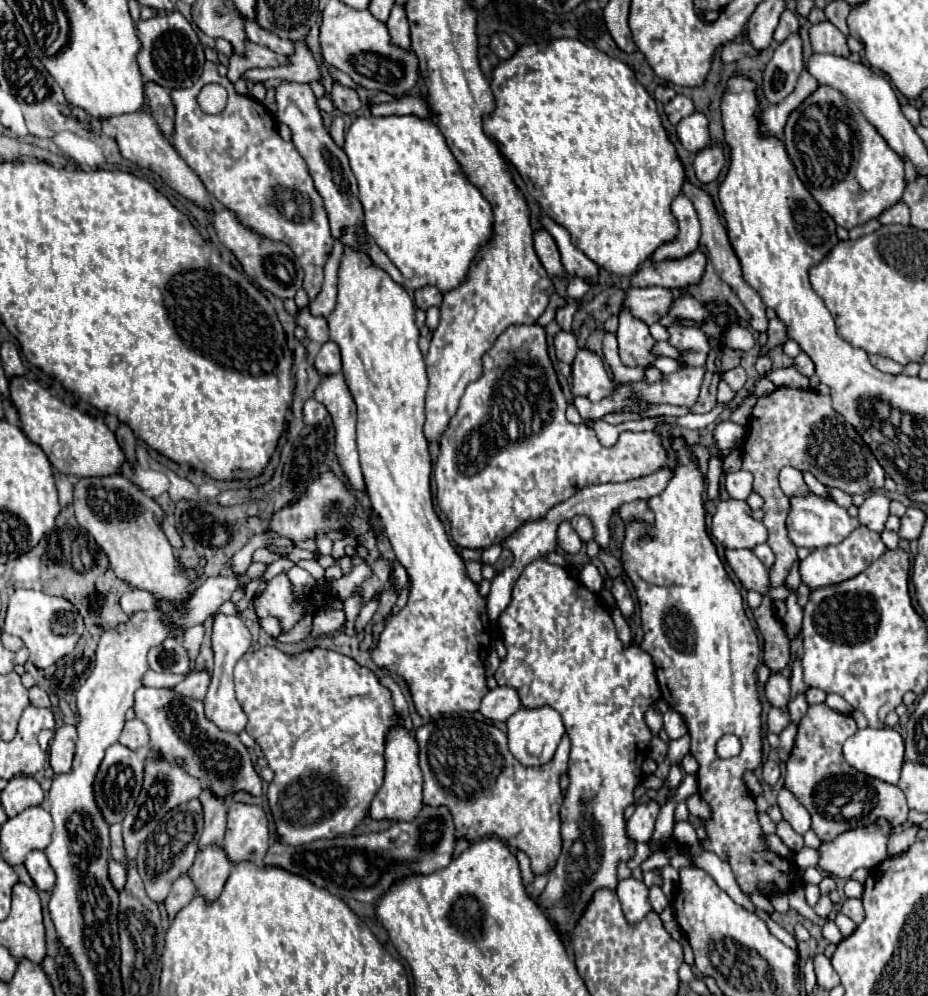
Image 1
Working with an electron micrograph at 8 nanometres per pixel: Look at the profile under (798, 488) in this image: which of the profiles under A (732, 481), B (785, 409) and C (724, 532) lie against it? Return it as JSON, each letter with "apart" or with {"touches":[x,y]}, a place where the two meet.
{"A":"apart","B":{"touches":[778,477]},"C":"apart"}

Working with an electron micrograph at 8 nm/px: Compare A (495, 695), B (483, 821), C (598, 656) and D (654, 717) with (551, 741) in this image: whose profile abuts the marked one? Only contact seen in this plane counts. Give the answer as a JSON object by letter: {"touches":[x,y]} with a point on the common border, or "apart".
{"A":{"touches":[513,713]},"B":{"touches":[531,766]},"C":{"touches":[551,708]},"D":"apart"}

